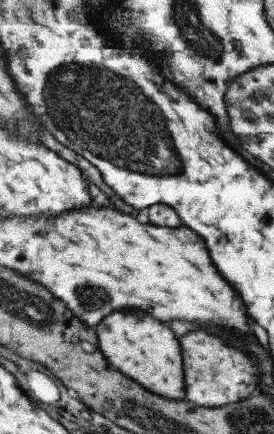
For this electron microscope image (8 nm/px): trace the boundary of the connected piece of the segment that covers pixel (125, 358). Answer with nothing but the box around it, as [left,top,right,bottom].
[97,309,186,399]

